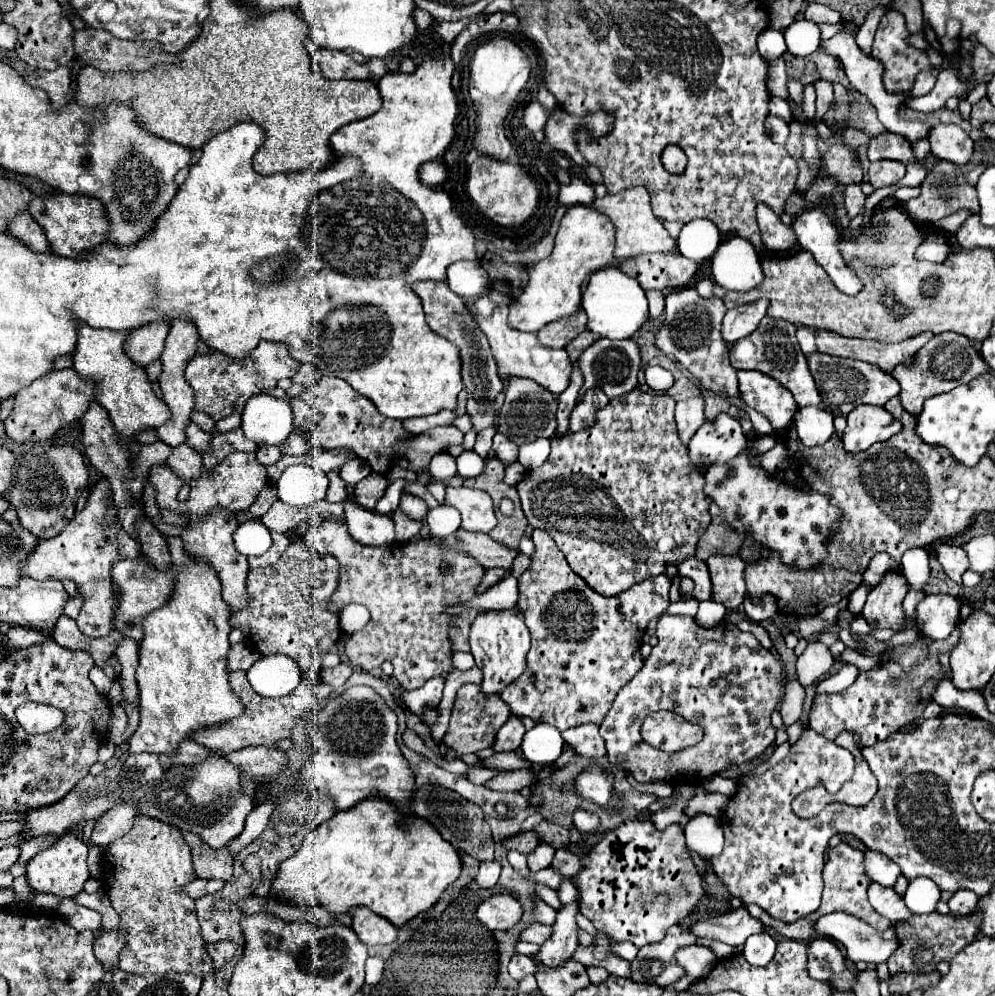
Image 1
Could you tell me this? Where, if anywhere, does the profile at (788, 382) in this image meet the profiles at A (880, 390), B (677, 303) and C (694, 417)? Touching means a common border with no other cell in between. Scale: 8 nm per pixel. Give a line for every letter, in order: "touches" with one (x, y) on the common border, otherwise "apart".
A: touches (815, 383)
B: touches (729, 359)
C: apart

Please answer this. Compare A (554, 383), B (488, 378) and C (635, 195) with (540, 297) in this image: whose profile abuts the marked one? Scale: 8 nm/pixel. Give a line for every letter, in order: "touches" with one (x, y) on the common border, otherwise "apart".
A: touches (514, 328)
B: apart
C: touches (612, 225)

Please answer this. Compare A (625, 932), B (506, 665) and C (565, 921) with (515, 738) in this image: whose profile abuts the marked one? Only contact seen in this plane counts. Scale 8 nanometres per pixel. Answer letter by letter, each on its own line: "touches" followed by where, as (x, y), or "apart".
A: apart
B: apart
C: apart

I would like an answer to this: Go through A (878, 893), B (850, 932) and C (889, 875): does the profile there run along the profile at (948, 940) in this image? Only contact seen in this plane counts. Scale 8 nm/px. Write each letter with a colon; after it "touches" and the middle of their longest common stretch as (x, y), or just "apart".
A: touches (903, 921)
B: touches (898, 942)
C: apart

